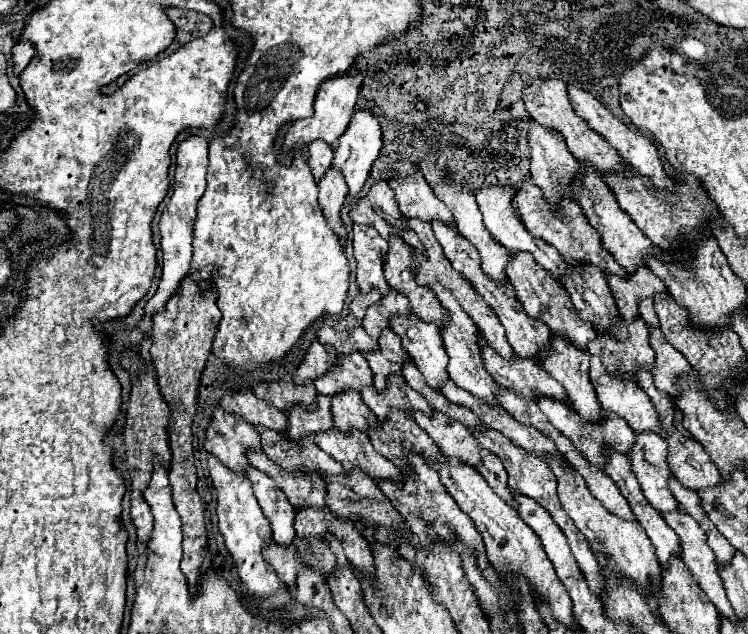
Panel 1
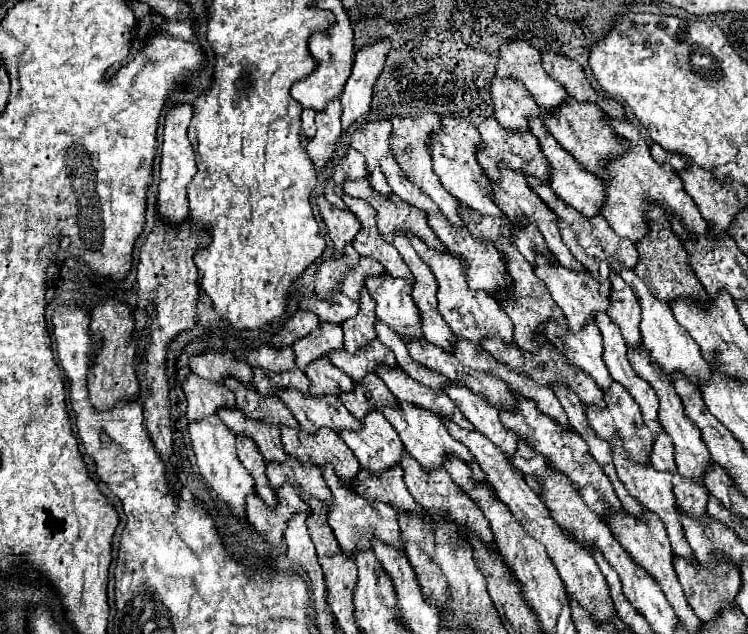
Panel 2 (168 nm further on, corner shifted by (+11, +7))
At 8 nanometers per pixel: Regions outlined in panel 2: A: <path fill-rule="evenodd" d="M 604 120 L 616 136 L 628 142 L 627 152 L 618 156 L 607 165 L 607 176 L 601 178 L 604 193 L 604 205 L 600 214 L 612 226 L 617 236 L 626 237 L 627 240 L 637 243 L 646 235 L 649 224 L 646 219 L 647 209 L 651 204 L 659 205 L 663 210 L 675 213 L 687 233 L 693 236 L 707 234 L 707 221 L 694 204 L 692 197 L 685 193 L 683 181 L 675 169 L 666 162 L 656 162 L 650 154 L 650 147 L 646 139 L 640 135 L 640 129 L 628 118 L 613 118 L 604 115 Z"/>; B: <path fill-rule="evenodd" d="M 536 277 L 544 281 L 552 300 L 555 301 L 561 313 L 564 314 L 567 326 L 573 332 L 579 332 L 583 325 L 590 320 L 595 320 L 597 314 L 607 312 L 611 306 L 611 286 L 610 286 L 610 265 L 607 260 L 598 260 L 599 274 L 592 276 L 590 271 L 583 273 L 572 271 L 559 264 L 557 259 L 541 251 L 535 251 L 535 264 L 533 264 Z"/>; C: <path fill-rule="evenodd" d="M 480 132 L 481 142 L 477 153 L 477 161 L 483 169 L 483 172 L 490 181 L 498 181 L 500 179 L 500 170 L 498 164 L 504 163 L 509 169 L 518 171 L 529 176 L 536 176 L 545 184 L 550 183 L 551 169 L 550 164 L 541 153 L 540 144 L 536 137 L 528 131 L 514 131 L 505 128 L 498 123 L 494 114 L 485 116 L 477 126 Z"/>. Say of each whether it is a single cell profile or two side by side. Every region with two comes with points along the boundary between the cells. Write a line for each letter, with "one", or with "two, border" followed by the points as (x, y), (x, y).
A: one
B: one
C: one

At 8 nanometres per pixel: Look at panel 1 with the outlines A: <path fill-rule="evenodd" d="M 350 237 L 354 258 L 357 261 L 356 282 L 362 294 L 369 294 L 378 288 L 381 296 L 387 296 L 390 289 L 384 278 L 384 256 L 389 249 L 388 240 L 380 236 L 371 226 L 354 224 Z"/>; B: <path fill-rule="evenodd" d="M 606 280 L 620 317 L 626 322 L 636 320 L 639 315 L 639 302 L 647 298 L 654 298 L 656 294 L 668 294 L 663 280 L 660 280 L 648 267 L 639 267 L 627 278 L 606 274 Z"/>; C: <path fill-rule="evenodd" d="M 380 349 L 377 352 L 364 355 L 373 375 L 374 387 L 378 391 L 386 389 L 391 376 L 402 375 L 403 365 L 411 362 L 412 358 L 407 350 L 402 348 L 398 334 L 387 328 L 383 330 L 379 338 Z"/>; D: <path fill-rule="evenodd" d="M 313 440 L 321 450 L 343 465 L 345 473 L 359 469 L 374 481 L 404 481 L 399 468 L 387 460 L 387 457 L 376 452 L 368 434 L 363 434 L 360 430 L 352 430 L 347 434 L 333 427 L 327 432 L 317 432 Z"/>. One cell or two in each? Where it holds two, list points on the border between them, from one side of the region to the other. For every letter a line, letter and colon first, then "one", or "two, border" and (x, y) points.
A: one
B: one
C: one
D: one

